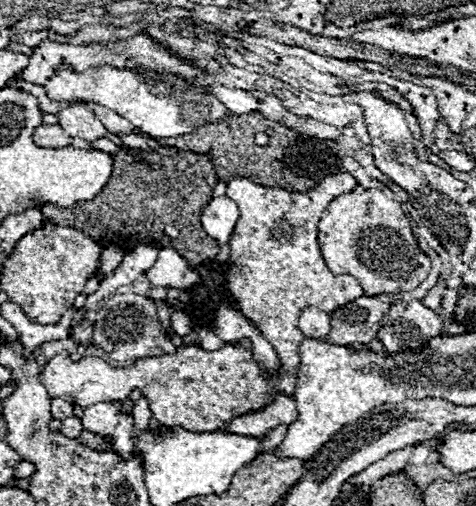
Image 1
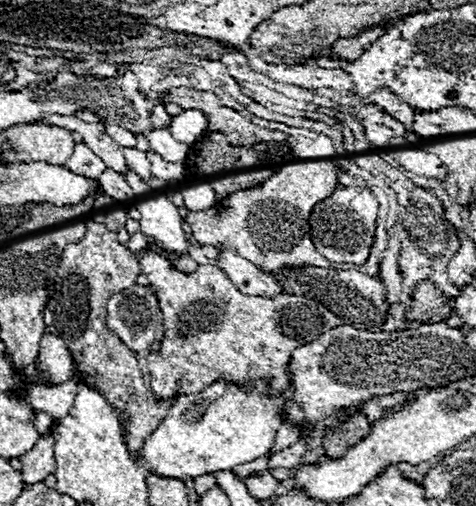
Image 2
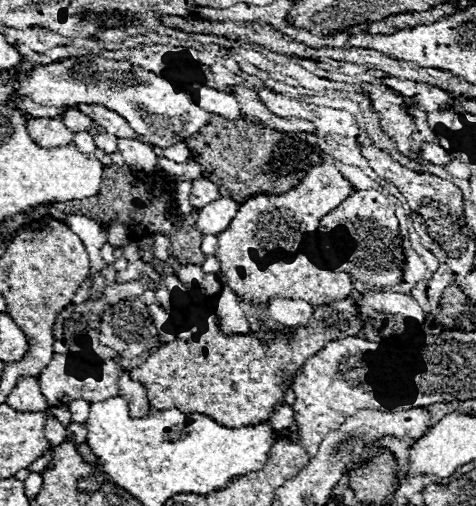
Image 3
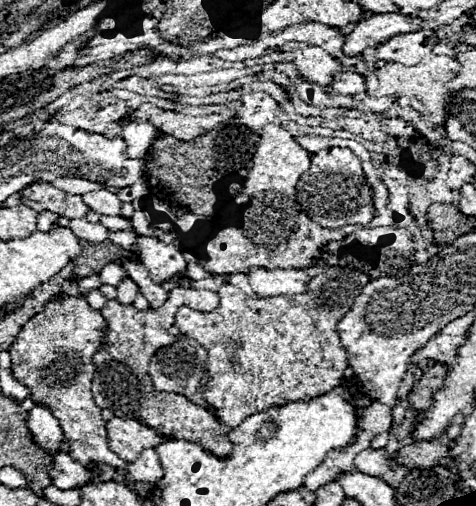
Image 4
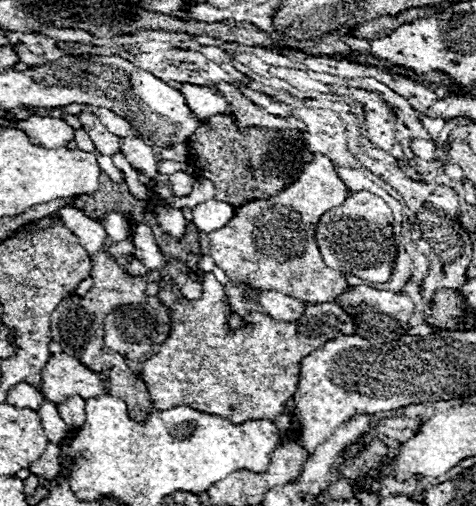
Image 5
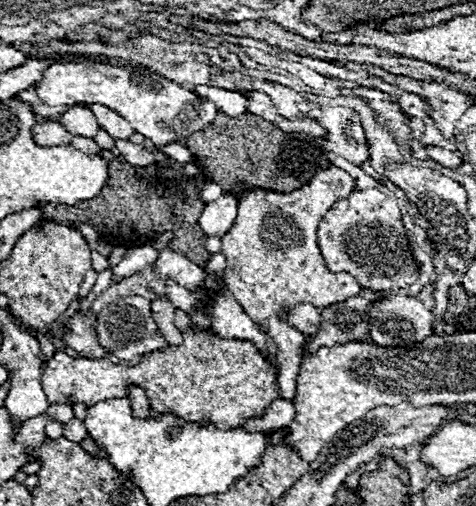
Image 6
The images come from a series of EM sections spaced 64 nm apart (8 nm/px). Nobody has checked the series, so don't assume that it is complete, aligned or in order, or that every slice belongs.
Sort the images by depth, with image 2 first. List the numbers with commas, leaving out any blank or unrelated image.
2, 4, 5, 3, 6, 1

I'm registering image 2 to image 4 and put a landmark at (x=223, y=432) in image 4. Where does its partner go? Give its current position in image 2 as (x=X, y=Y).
(x=147, y=399)

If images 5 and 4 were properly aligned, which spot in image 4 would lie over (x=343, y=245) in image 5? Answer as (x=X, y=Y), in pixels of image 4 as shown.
(x=330, y=202)

